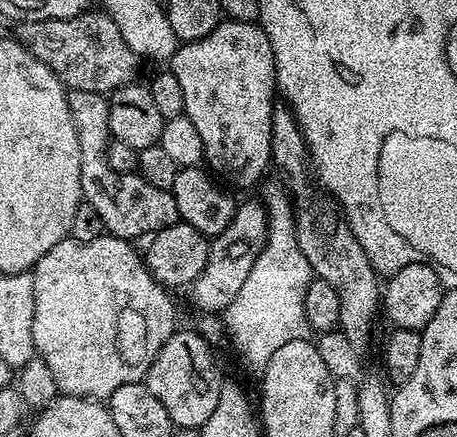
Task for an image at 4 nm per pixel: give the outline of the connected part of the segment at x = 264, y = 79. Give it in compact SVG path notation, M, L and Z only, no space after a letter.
M223 21L208 37L182 43L168 61L168 69L180 81L184 113L200 133L209 170L238 187L252 186L272 163L272 117L276 106L274 54L262 26Z

